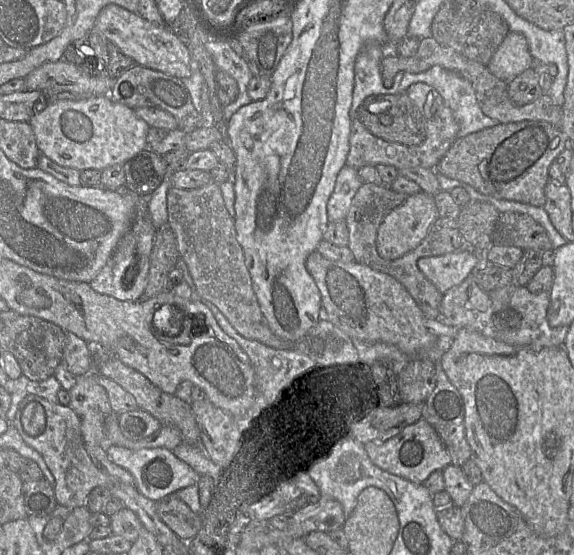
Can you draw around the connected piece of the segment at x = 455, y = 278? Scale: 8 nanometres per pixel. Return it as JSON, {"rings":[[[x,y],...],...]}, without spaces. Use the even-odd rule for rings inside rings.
{"rings":[[[472,248],[457,250],[440,256],[418,260],[418,267],[425,277],[441,292],[461,284],[479,264],[478,251]]]}

